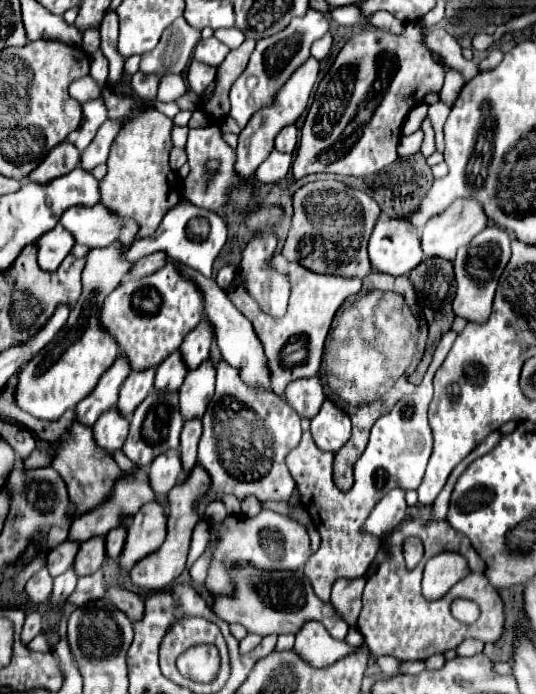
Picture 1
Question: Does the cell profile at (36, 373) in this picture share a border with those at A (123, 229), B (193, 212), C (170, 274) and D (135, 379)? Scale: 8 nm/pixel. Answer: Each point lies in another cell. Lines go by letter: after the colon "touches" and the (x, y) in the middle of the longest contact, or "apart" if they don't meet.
A: touches (110, 245)
B: touches (125, 258)
C: touches (99, 320)
D: apart

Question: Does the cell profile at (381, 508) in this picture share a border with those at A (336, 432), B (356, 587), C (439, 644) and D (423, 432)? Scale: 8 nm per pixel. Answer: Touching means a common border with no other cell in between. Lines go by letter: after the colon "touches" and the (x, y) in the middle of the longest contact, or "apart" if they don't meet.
A: apart
B: apart
C: touches (393, 529)
D: touches (372, 510)

